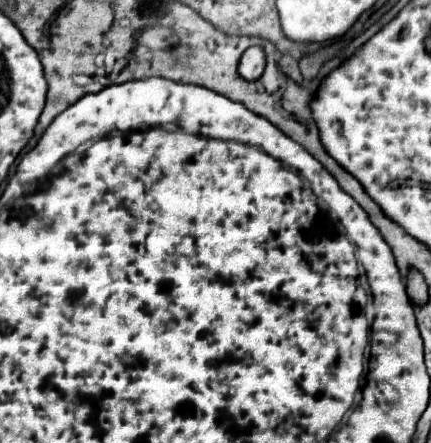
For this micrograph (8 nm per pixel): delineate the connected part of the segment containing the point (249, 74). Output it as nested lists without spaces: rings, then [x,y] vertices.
[[[254,45],[244,51],[244,55],[240,59],[238,73],[244,79],[258,79],[264,73],[264,67],[266,67],[266,53],[260,45]]]

